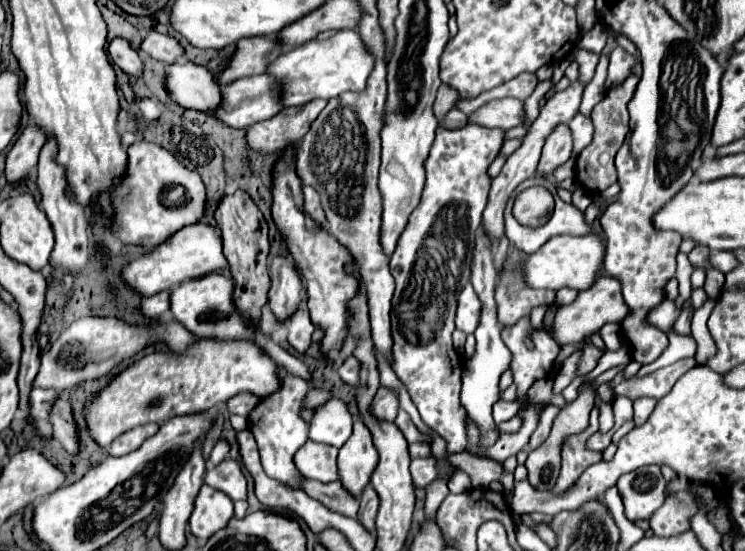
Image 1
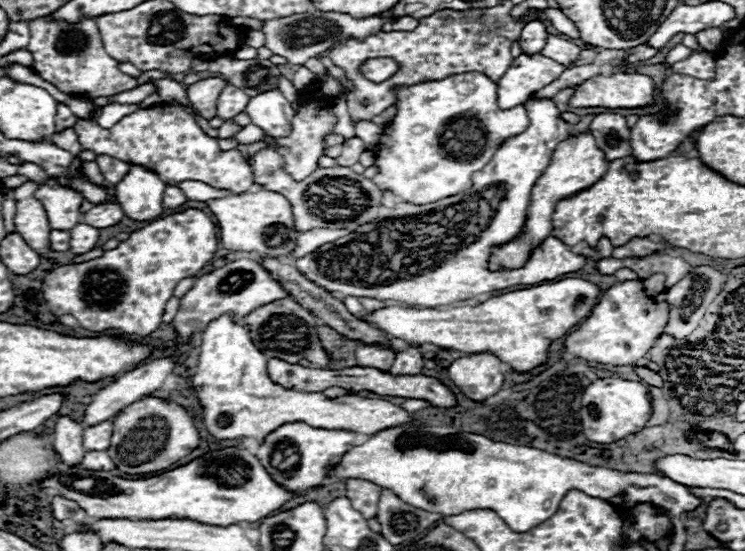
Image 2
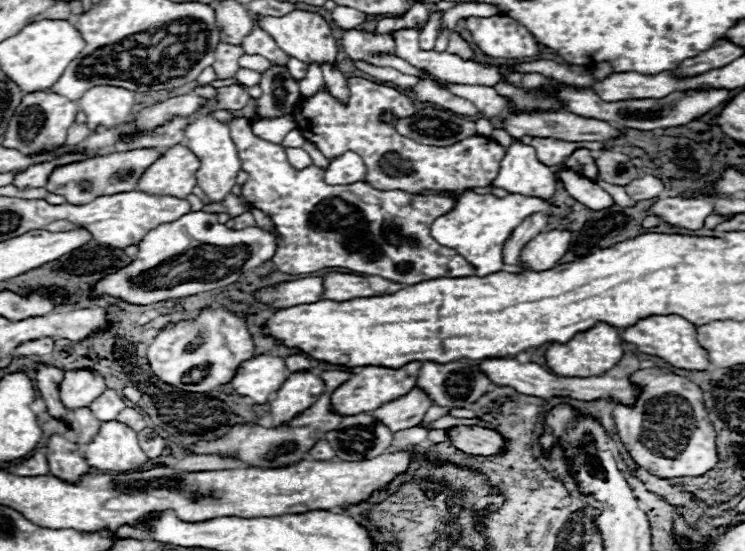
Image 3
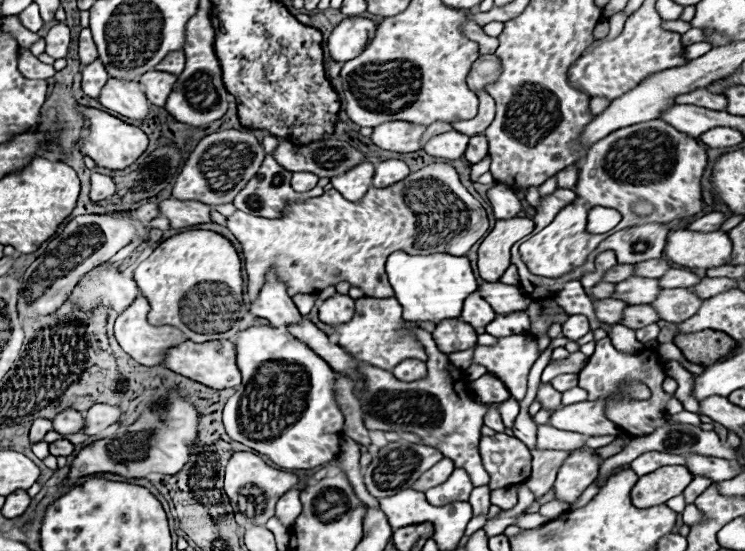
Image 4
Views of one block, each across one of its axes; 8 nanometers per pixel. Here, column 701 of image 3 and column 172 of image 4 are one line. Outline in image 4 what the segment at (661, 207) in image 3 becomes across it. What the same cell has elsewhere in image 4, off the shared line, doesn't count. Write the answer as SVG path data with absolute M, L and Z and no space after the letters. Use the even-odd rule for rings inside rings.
M166 198L158 204L162 216L170 220L170 228L186 228L194 224L212 222L210 220L210 206L194 200L174 200Z

